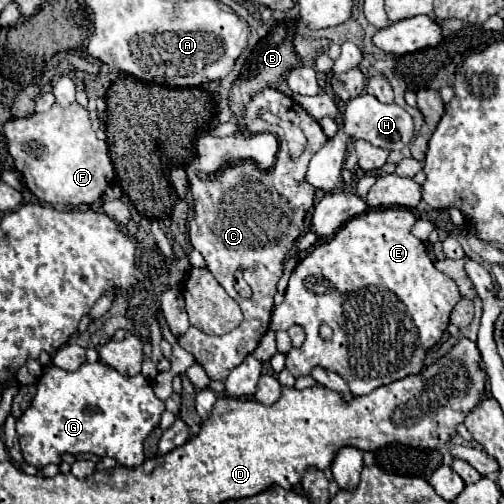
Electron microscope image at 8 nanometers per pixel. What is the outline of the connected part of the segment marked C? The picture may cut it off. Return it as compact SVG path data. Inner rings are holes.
M265 88L259 92L245 110L243 130L249 132L273 132L275 136L283 134L281 128L269 126L259 112L273 112L281 120L289 120L307 136L307 148L301 156L291 158L287 146L281 146L277 154L277 162L271 170L259 170L253 162L241 162L239 166L227 166L215 178L201 178L195 176L193 170L187 170L189 188L193 192L193 206L195 214L189 220L189 240L195 250L203 254L211 274L215 280L227 290L227 294L243 308L243 320L247 326L239 326L229 334L223 336L209 336L197 328L189 328L177 342L191 352L197 362L203 366L211 380L221 380L229 376L233 368L237 368L259 344L263 334L269 328L271 310L273 310L273 296L277 292L277 282L283 274L283 262L287 252L291 250L295 238L305 230L305 216L313 206L315 188L305 182L305 172L311 156L323 148L327 142L325 132L321 130L319 122L311 118L297 102L289 96L281 94L279 90ZM243 268L245 280L253 290L251 300L243 300L233 288L233 272Z

